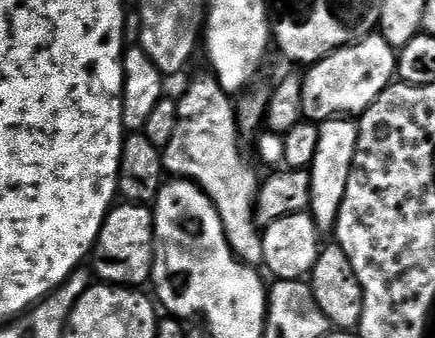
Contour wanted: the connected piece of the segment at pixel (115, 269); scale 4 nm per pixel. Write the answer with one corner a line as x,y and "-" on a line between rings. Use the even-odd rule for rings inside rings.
126,201
112,206
110,213
103,218
101,233
95,242
94,278
116,287
142,288
142,283
146,284
150,280
151,270
155,264
156,234
157,219
150,206

